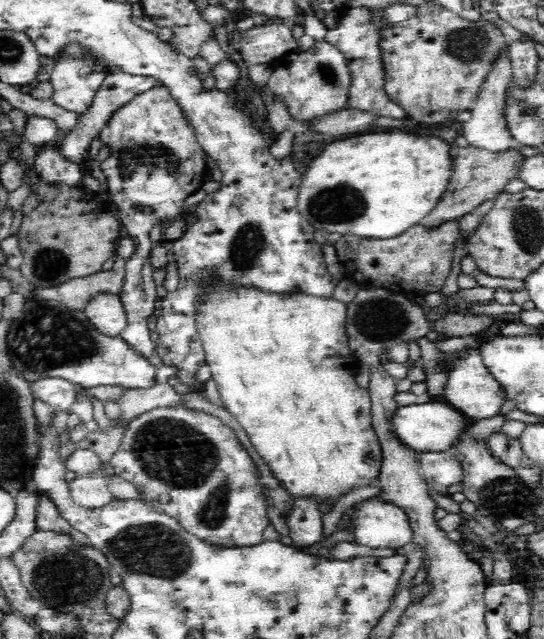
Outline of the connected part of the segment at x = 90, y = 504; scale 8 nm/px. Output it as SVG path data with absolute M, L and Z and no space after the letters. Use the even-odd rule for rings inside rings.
M104 466L88 476L77 476L69 484L71 500L82 509L98 509L106 507L106 504L113 500L112 494L108 491L110 483L105 477Z

